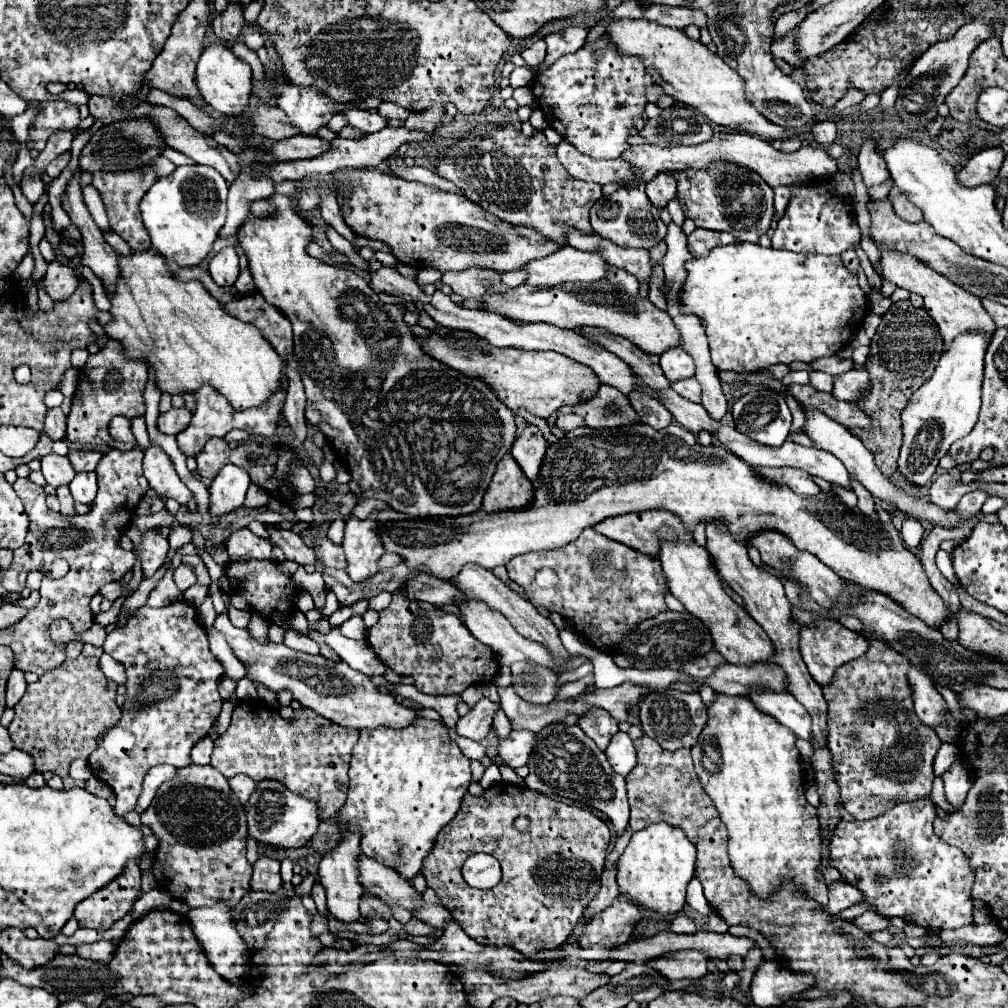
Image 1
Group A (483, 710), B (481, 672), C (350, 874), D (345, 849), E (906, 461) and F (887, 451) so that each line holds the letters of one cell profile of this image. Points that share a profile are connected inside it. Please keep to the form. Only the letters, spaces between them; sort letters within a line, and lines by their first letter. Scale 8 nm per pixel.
A
B
C D
E
F

